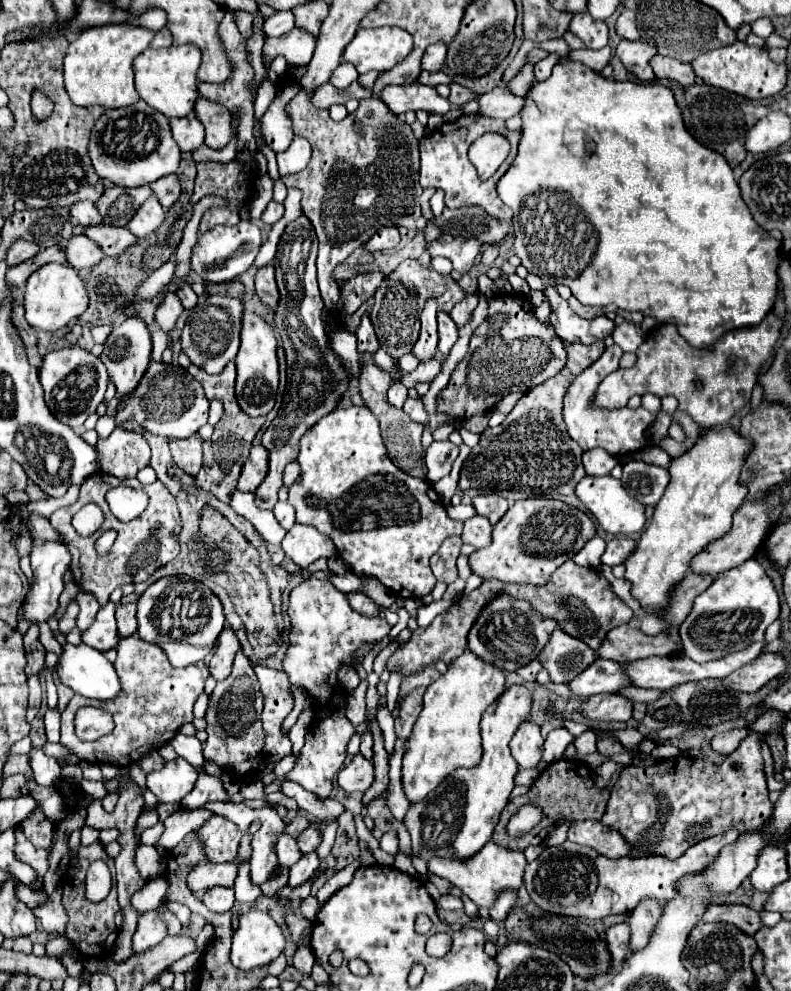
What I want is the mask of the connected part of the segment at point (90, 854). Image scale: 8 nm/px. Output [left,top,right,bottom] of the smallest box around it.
[63,841,119,957]

